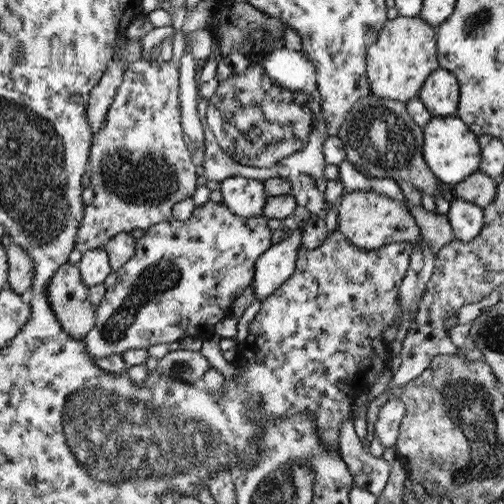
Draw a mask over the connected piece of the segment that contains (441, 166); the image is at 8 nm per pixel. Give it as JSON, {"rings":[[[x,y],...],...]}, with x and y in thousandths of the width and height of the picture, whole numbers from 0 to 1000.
{"rings":[[[859,232],[839,254],[839,312],[851,335],[883,369],[915,363],[950,337],[954,288],[946,268],[915,232]]]}

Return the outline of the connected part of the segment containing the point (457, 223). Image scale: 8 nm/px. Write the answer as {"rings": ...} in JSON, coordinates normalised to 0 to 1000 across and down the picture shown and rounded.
{"rings":[[[891,389],[893,417],[889,437],[907,476],[937,480],[944,476],[964,448],[962,417],[933,399]]]}

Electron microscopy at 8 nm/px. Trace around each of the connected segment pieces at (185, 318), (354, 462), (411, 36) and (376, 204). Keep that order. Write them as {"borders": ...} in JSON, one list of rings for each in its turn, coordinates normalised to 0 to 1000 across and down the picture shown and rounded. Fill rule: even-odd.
{"borders":[[[[423,399],[391,411],[369,440],[341,435],[290,454],[286,468],[270,476],[266,512],[236,536],[218,540],[204,560],[206,587],[185,607],[192,623],[187,651],[167,669],[173,698],[183,708],[202,710],[262,692],[294,694],[310,683],[335,685],[387,667],[423,665],[425,645],[450,631],[456,599],[500,560],[504,528],[540,490],[540,480],[532,431],[476,431],[442,403]]],[[[687,833],[687,857],[679,857],[679,889],[673,891],[679,911],[702,937],[702,962],[752,986],[770,960],[776,921],[726,893],[706,861],[700,833]]],[[[831,32],[770,40],[748,81],[728,95],[726,151],[736,187],[802,204],[827,194],[843,159],[873,135],[865,91],[865,58]]],[[[688,377],[667,415],[671,454],[679,460],[679,468],[706,490],[736,498],[786,480],[812,480],[833,490],[833,480],[841,476],[812,419],[790,399],[762,389],[762,383],[742,377]]]]}

